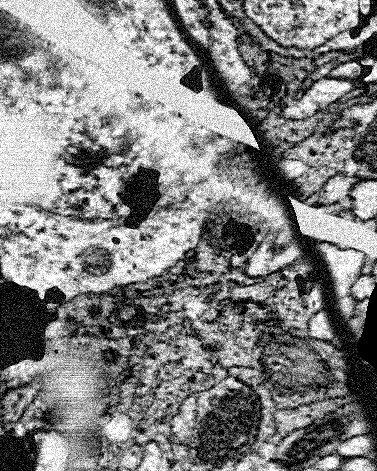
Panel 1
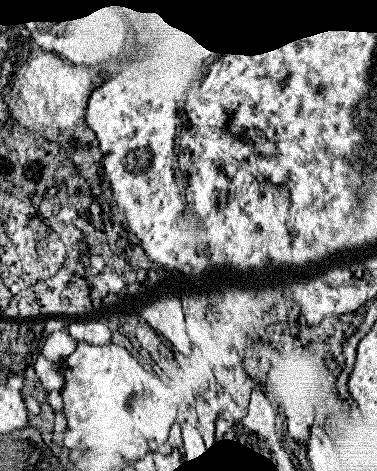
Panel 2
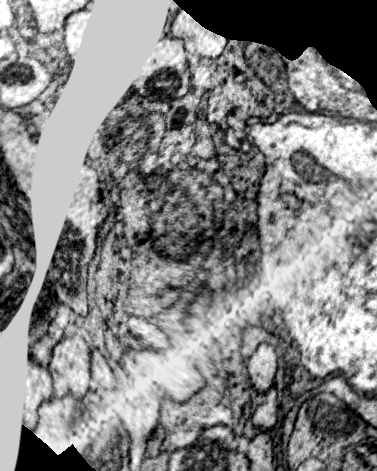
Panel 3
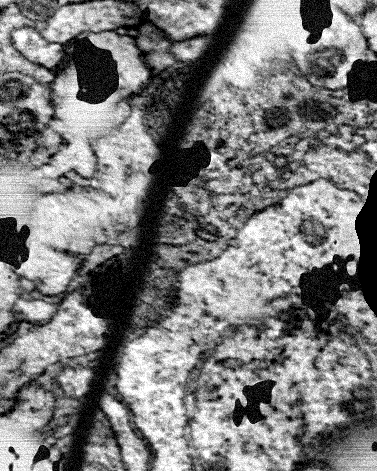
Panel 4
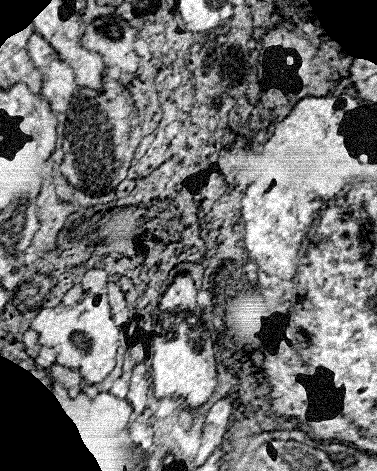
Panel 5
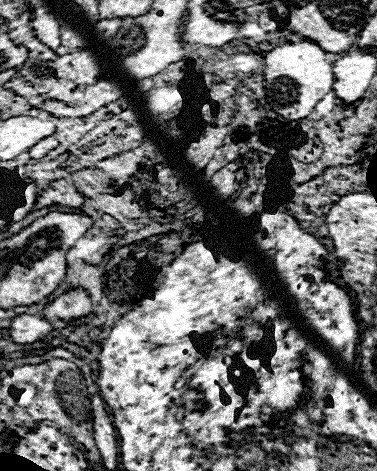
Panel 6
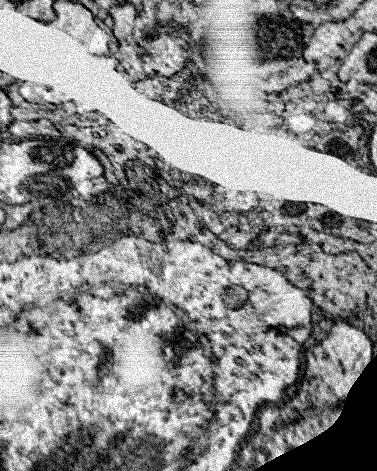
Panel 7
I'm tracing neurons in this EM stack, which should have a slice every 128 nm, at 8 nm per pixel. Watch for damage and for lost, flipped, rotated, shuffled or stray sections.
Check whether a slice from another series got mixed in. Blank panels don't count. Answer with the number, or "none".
none

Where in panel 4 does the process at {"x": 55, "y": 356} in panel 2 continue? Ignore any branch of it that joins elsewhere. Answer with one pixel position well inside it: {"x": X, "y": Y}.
{"x": 76, "y": 157}

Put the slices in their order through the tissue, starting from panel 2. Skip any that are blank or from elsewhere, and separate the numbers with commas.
2, 1, 5, 7, 4, 6, 3

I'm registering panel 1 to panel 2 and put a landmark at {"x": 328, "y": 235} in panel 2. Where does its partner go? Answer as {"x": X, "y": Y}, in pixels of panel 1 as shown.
{"x": 133, "y": 46}

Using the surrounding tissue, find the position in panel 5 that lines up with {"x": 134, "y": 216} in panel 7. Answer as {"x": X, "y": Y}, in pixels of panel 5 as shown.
{"x": 239, "y": 268}

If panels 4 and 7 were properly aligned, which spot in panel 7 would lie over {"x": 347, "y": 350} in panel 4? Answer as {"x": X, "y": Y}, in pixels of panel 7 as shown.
{"x": 177, "y": 398}

